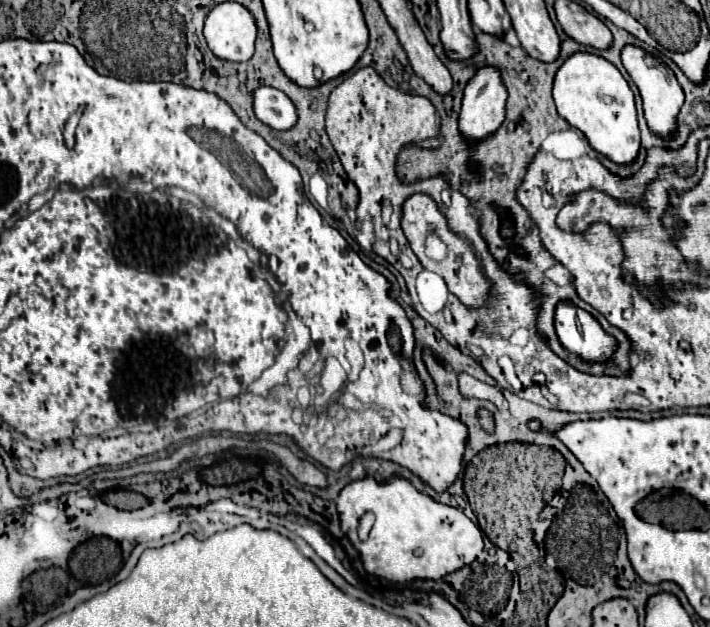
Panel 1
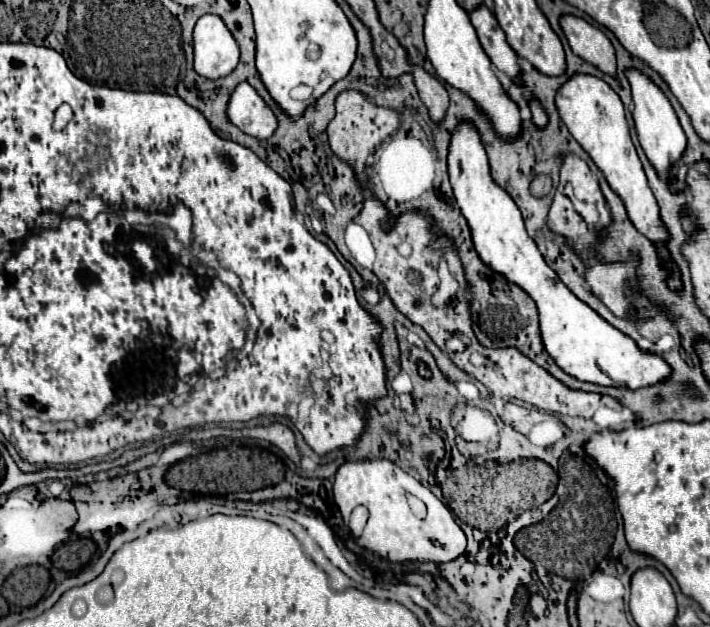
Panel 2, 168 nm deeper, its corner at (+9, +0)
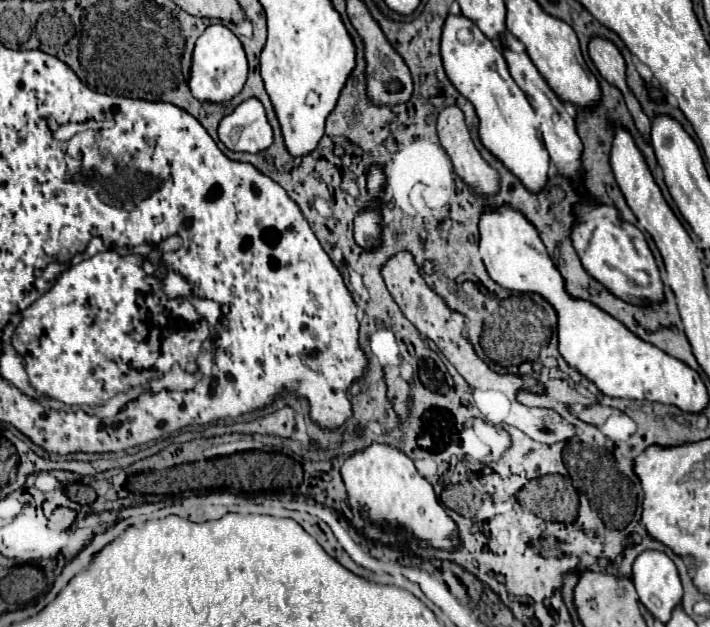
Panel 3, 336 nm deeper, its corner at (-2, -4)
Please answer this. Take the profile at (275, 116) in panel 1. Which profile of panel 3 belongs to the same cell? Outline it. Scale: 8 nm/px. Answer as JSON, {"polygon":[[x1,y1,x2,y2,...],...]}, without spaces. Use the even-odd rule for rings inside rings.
{"polygon":[[256,97,242,101,230,115,226,115,218,127,218,135,228,149,248,153,264,151,274,141,264,105]]}

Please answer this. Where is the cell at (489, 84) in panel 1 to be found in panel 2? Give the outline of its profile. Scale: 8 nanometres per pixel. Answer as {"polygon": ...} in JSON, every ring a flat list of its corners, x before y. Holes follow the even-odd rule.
{"polygon":[[461,123,453,131,449,147,449,177,455,201,469,223,473,247,479,259,509,283,519,285,539,309,541,337,553,361,571,377,603,387,641,389,663,383,671,377,671,365,657,353,643,351,637,341,609,325,587,303,577,299,545,263,535,241,527,235,515,201,491,179,485,149,471,123]]}

